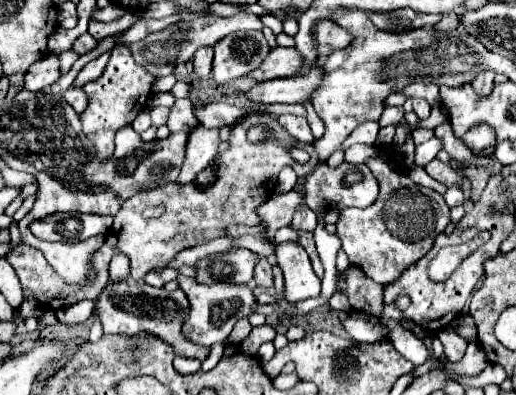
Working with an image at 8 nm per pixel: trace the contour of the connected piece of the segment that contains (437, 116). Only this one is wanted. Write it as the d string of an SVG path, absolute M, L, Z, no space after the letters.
M435 106L433 110L431 110L431 116L427 118L427 120L419 120L415 126L411 126L409 130L413 130L413 128L435 128L435 126L439 126L439 124L443 124L443 122L447 122L447 110L443 108L443 106Z

